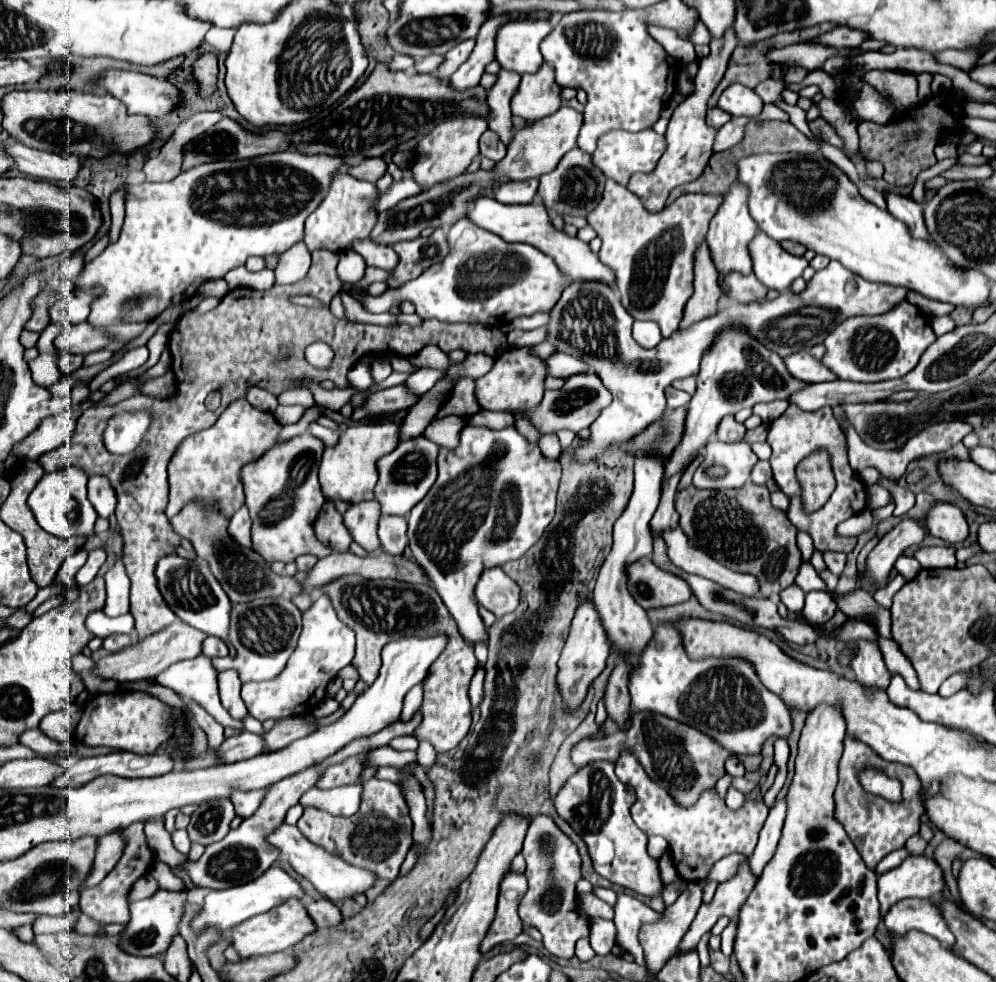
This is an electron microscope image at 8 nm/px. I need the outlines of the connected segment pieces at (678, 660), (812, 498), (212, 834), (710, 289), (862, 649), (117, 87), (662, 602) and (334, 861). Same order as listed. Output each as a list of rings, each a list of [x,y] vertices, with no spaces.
[[[672,623],[658,625],[652,641],[642,651],[640,667],[630,675],[630,697],[632,711],[656,711],[680,723],[692,725],[694,729],[708,733],[708,737],[712,737],[718,745],[732,751],[734,755],[760,753],[768,737],[788,737],[792,731],[792,719],[784,701],[758,681],[750,663],[742,659],[688,659],[682,647],[682,635]]]
[[[818,449],[800,461],[798,481],[802,485],[802,503],[808,513],[818,511],[836,489],[834,471],[830,465],[830,453],[826,449]]]
[[[228,797],[200,803],[196,813],[192,813],[190,817],[188,825],[190,841],[200,843],[204,847],[220,841],[230,831],[230,823],[234,817],[236,817],[234,805]]]
[[[702,243],[696,253],[696,269],[694,269],[694,295],[686,303],[684,319],[680,329],[690,327],[692,323],[702,321],[716,313],[716,303],[720,299],[720,287],[716,283],[716,267],[710,259],[708,245]]]
[[[854,639],[846,641],[846,645],[856,645],[856,657],[852,657],[850,665],[856,673],[856,681],[860,681],[866,687],[880,687],[886,689],[890,685],[890,671],[884,665],[878,641],[868,639]]]
[[[122,69],[106,71],[104,77],[100,79],[100,83],[96,83],[96,87],[98,85],[100,85],[100,89],[108,91],[110,95],[114,95],[122,103],[126,103],[130,115],[148,115],[152,119],[164,117],[170,111],[174,111],[178,107],[178,101],[180,101],[180,89],[176,85],[172,85],[168,79],[158,79],[158,77],[142,75],[136,71],[122,71]]]
[[[650,557],[628,565],[628,591],[644,609],[676,605],[692,595],[684,579],[662,571]]]
[[[280,825],[274,833],[268,835],[268,841],[278,847],[282,851],[282,855],[288,859],[288,863],[292,865],[292,869],[306,877],[326,899],[330,901],[340,901],[340,899],[346,899],[346,897],[354,897],[358,893],[366,893],[374,881],[376,881],[376,875],[372,871],[366,871],[366,869],[360,869],[360,867],[354,867],[354,865],[348,865],[346,861],[342,861],[338,855],[334,853],[328,853],[324,851],[322,847],[310,843],[300,831],[298,827],[294,825]]]

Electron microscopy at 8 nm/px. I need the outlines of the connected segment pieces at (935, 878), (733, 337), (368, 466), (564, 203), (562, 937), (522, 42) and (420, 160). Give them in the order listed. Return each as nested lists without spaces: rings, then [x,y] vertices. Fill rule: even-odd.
[[[924,855],[906,857],[902,865],[878,877],[878,899],[882,905],[882,915],[900,899],[928,899],[940,895],[944,887],[944,871],[934,859]]]
[[[726,329],[716,339],[712,349],[702,359],[700,373],[696,375],[696,381],[698,381],[698,389],[696,389],[692,401],[688,403],[684,439],[682,439],[680,447],[674,451],[674,455],[666,467],[666,477],[684,469],[686,461],[690,457],[694,457],[702,447],[706,447],[710,437],[716,433],[722,417],[736,415],[740,409],[746,409],[746,407],[752,409],[756,403],[788,399],[792,393],[800,391],[804,385],[808,385],[806,381],[796,381],[788,373],[782,357],[778,357],[770,349],[762,347],[754,337],[746,335],[740,329]]]
[[[388,419],[376,425],[352,425],[342,431],[336,447],[326,447],[320,463],[320,485],[328,501],[342,499],[346,503],[360,503],[374,499],[374,485],[378,481],[376,461],[394,451],[400,443],[400,423]]]
[[[574,147],[560,159],[560,163],[556,165],[556,169],[552,173],[546,173],[540,177],[538,197],[542,199],[542,203],[548,211],[556,211],[554,215],[586,217],[600,203],[604,183],[606,183],[606,177],[604,177],[604,173],[600,173],[600,169],[596,169],[596,165],[592,165],[592,157],[588,153],[584,153],[582,149]]]
[[[548,815],[532,819],[522,855],[526,859],[528,891],[522,897],[518,913],[526,927],[538,927],[544,939],[544,947],[550,955],[572,959],[574,945],[580,937],[590,935],[590,917],[580,909],[576,897],[576,883],[582,879],[582,859],[576,843],[560,831],[560,827]]]
[[[520,17],[508,21],[496,37],[496,61],[502,69],[524,73],[536,73],[544,63],[540,53],[540,41],[552,31],[552,19]]]
[[[458,117],[454,121],[444,121],[432,129],[422,141],[414,147],[414,161],[410,165],[412,177],[416,177],[418,185],[424,185],[424,191],[434,187],[440,181],[452,179],[466,171],[466,167],[480,155],[478,139],[488,129],[486,121],[480,117]]]

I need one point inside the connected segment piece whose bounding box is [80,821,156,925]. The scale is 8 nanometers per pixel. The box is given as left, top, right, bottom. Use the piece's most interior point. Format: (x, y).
(108, 902)

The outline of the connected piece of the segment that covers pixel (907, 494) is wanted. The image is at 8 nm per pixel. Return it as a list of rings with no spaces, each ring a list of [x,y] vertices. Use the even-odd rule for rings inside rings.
[[[884,477],[880,478],[878,484],[887,488],[890,494],[896,496],[896,507],[893,513],[894,517],[902,517],[904,513],[908,513],[908,511],[914,507],[916,499],[914,499],[914,493],[912,493],[912,491],[908,491],[908,489],[904,489],[904,487],[900,487],[897,483],[893,483]]]

